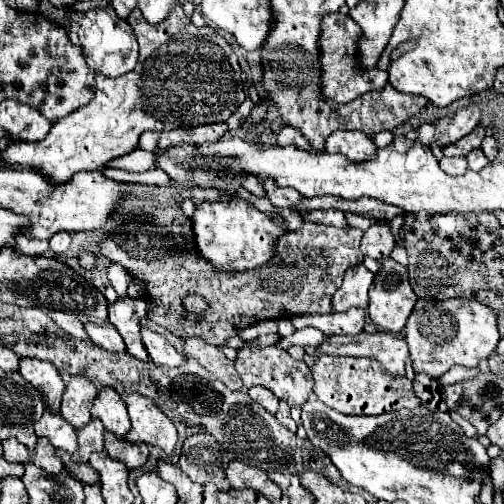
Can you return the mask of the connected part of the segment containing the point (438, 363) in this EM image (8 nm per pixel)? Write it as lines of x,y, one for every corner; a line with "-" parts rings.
450,298
450,300
418,300
406,326
404,326
406,342
410,348
410,356
414,360
416,372
426,372
432,378
440,378
454,364
474,368
480,360
490,358
500,342
498,332
498,316
488,306
466,300
466,298

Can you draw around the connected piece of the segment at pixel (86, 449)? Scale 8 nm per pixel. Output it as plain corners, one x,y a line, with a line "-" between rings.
90,420
78,430
78,450
72,454
74,462
88,462
92,452
102,452
104,448
104,426
98,420

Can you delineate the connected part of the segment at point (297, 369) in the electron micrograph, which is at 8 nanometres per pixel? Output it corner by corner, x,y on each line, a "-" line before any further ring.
248,346
238,350
238,356
234,360
234,366
240,374
240,378
244,380
246,388
252,386
264,386
268,390
272,390
280,400
286,400
290,406
302,406
312,388
314,388
314,380
312,380
312,372
306,366
304,360
294,360
286,350
278,348
278,346

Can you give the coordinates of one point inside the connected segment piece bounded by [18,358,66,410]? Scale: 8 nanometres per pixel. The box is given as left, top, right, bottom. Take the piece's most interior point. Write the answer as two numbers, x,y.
42,375

